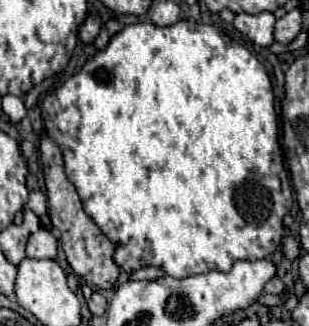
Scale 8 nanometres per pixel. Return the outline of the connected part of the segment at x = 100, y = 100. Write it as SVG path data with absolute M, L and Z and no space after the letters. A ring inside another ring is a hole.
M178 21L168 27L156 27L151 22L140 22L128 25L120 33L116 33L106 49L98 51L80 69L80 73L70 77L60 89L44 99L44 127L62 149L66 175L74 183L84 211L94 219L102 233L118 245L114 261L124 271L136 271L140 267L154 265L176 279L210 271L230 271L234 261L264 259L272 255L274 249L282 243L282 217L292 207L292 187L282 163L282 147L278 143L278 123L270 81L264 65L246 47L232 41L212 25Z

